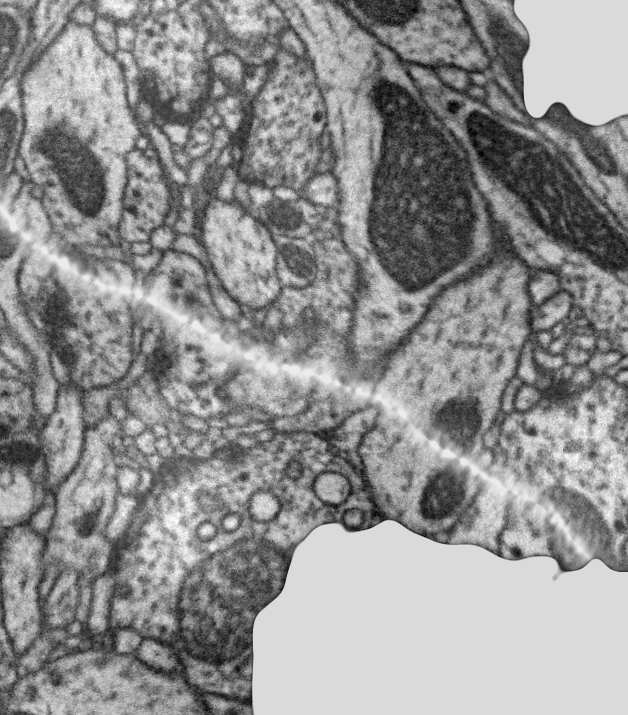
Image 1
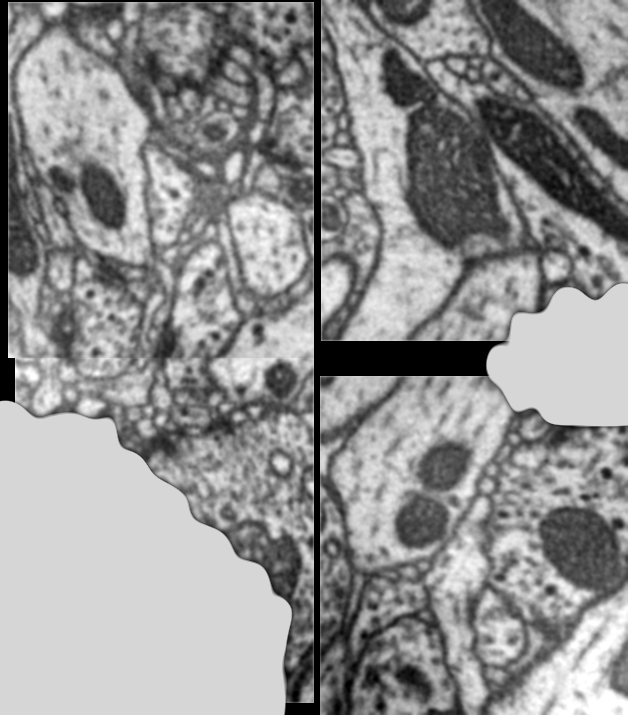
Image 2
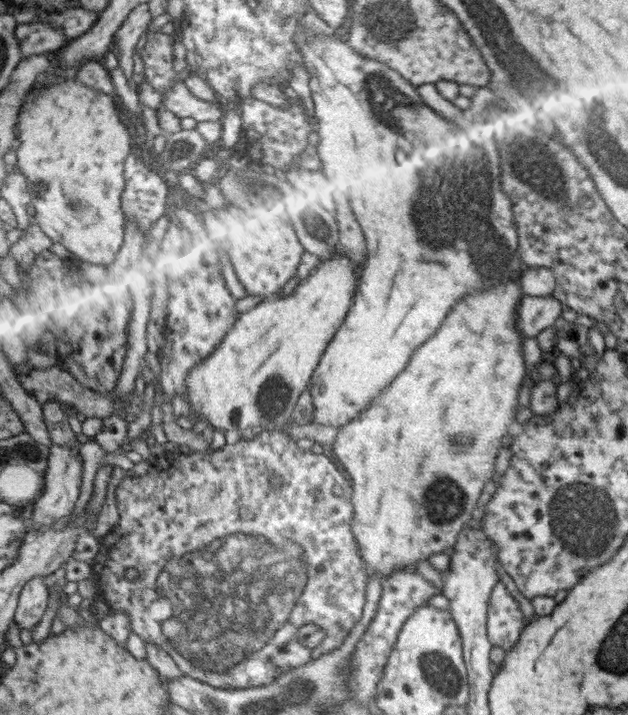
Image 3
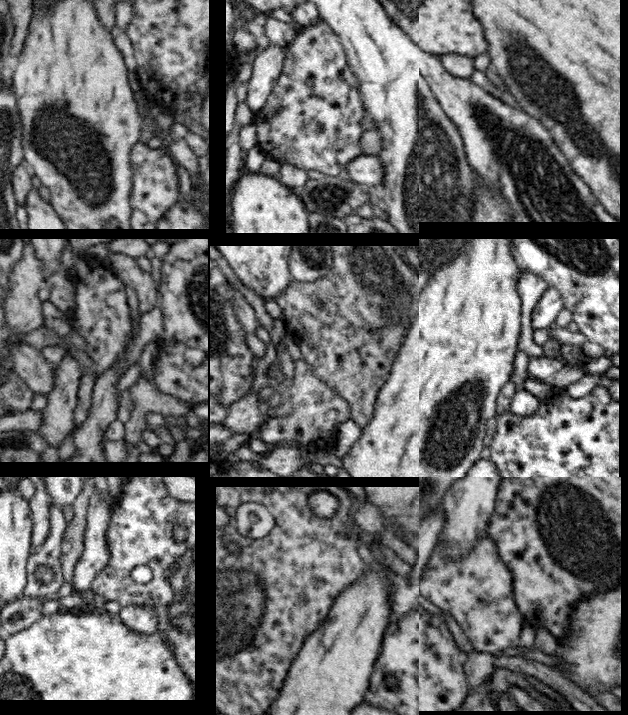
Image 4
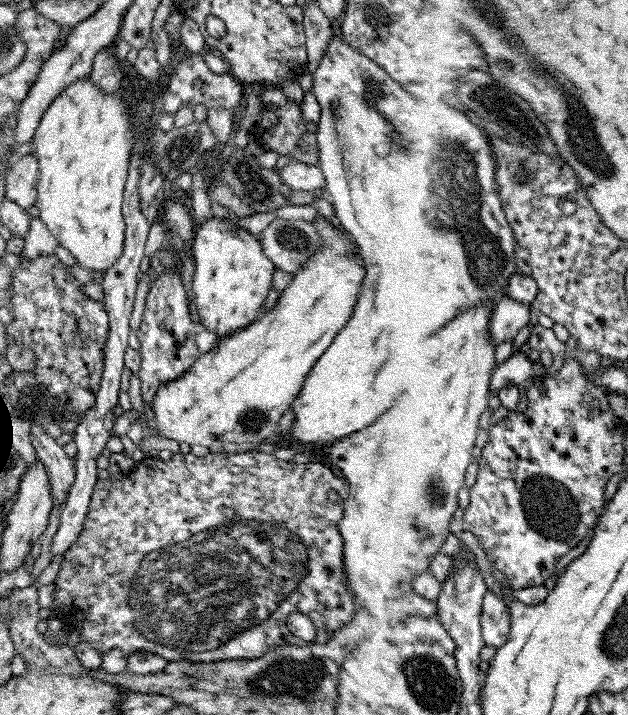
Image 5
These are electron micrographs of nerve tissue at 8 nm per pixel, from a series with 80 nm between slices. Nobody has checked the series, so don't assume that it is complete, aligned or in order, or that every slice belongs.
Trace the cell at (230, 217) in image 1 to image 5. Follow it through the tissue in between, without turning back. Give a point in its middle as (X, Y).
(230, 277)

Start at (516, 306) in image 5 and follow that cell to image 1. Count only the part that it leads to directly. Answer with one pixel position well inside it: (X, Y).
(548, 316)

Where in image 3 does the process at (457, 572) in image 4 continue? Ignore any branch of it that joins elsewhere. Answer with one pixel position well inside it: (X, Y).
(505, 623)

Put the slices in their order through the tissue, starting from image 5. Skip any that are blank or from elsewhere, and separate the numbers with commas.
5, 3, 2, 1, 4

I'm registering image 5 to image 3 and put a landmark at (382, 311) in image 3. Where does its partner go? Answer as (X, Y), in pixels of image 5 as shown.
(387, 320)

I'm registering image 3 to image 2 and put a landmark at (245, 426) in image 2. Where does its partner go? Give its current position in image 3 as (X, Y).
(241, 451)

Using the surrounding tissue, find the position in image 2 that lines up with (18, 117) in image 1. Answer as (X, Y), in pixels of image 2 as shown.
(13, 114)

